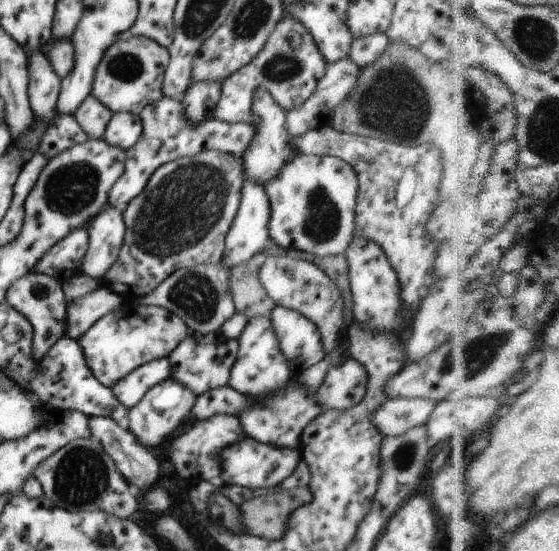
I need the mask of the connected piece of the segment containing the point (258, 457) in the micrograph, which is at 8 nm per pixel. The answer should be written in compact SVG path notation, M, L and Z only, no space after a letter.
M250 437L219 451L218 456L222 464L222 480L225 483L257 491L276 488L296 470L301 461L301 451L298 447L277 447L255 441Z

